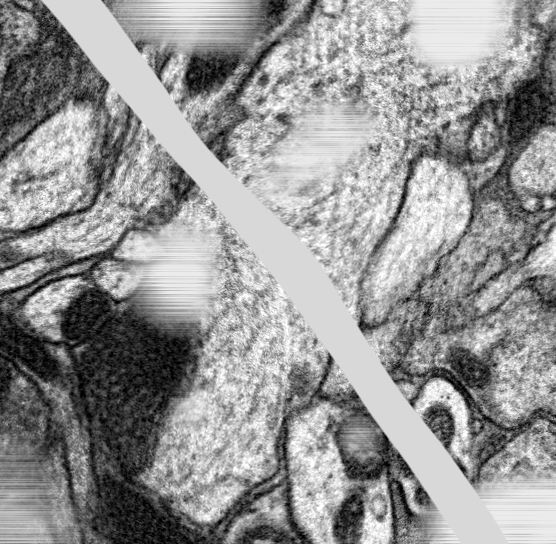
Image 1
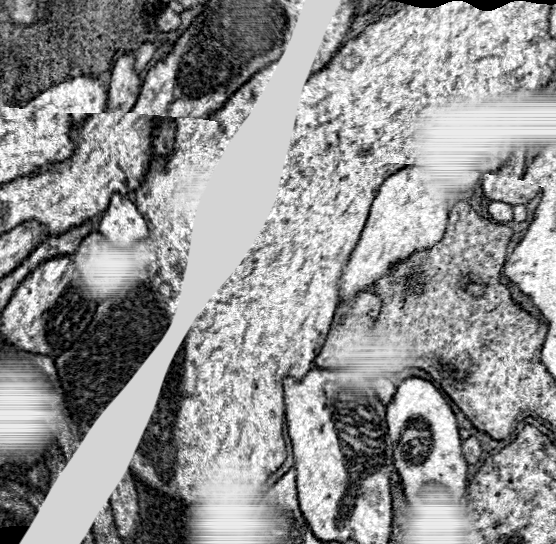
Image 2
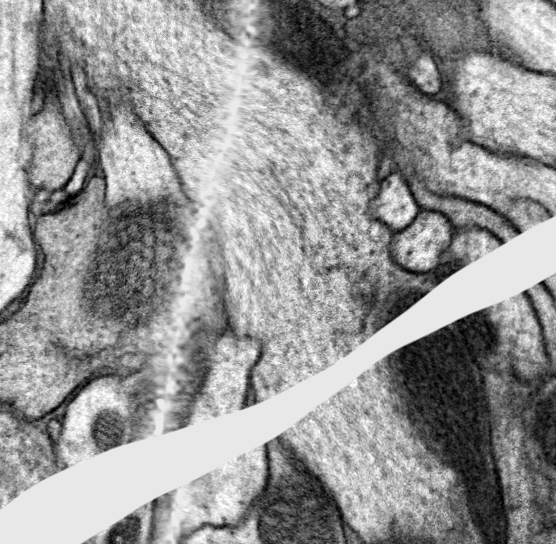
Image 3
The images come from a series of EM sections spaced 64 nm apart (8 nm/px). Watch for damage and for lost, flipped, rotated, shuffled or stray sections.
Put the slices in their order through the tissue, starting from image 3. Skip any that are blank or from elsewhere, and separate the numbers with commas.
3, 2, 1

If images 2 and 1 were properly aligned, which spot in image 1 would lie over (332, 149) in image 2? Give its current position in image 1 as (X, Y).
(309, 106)

